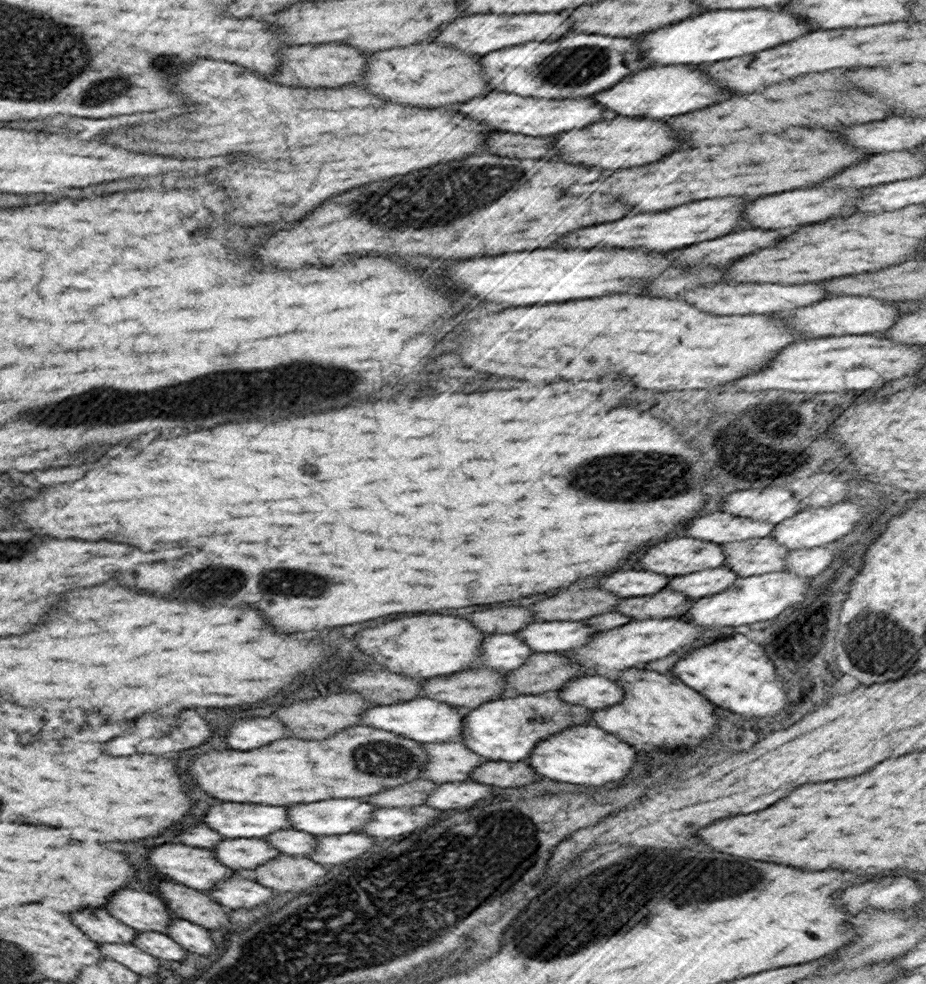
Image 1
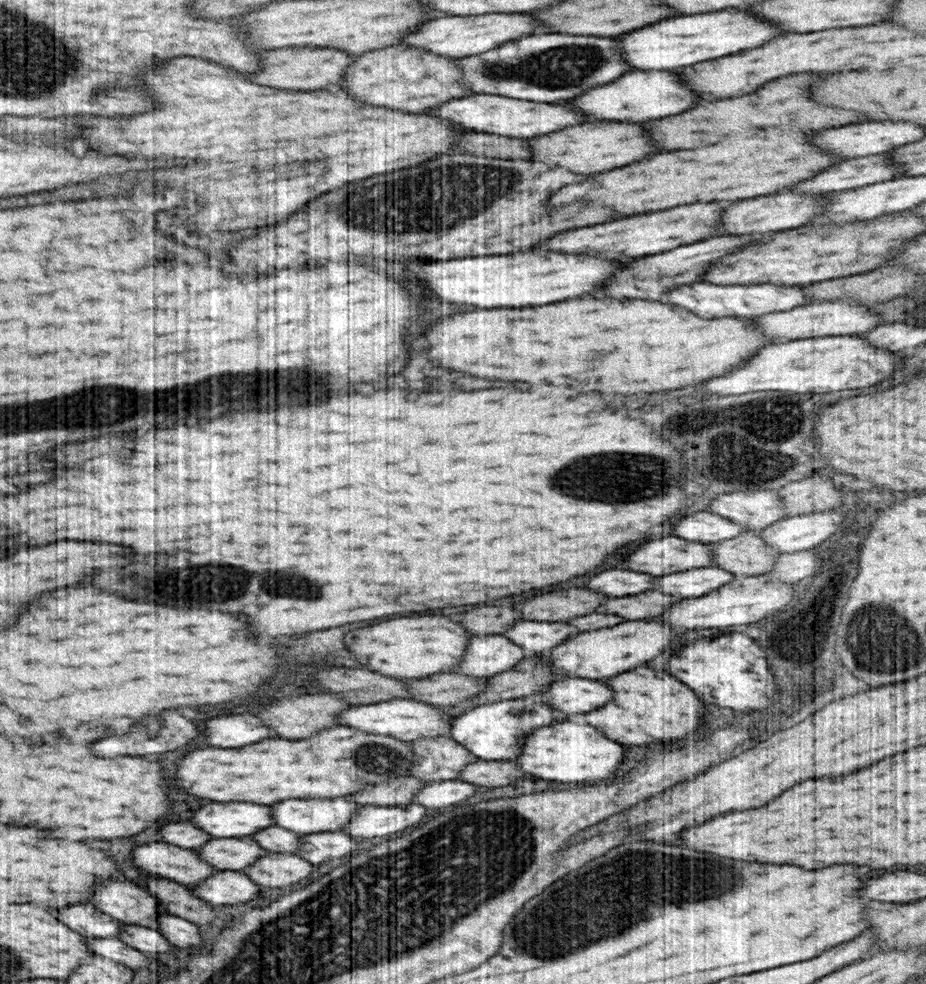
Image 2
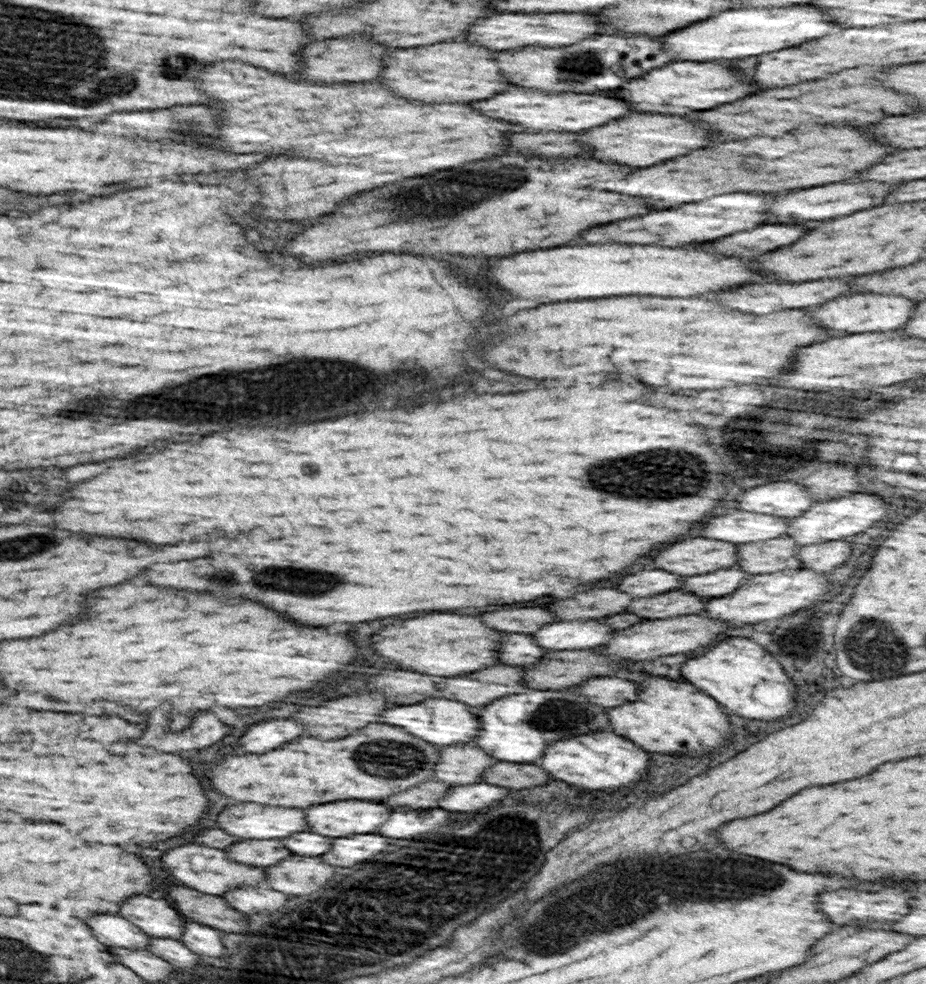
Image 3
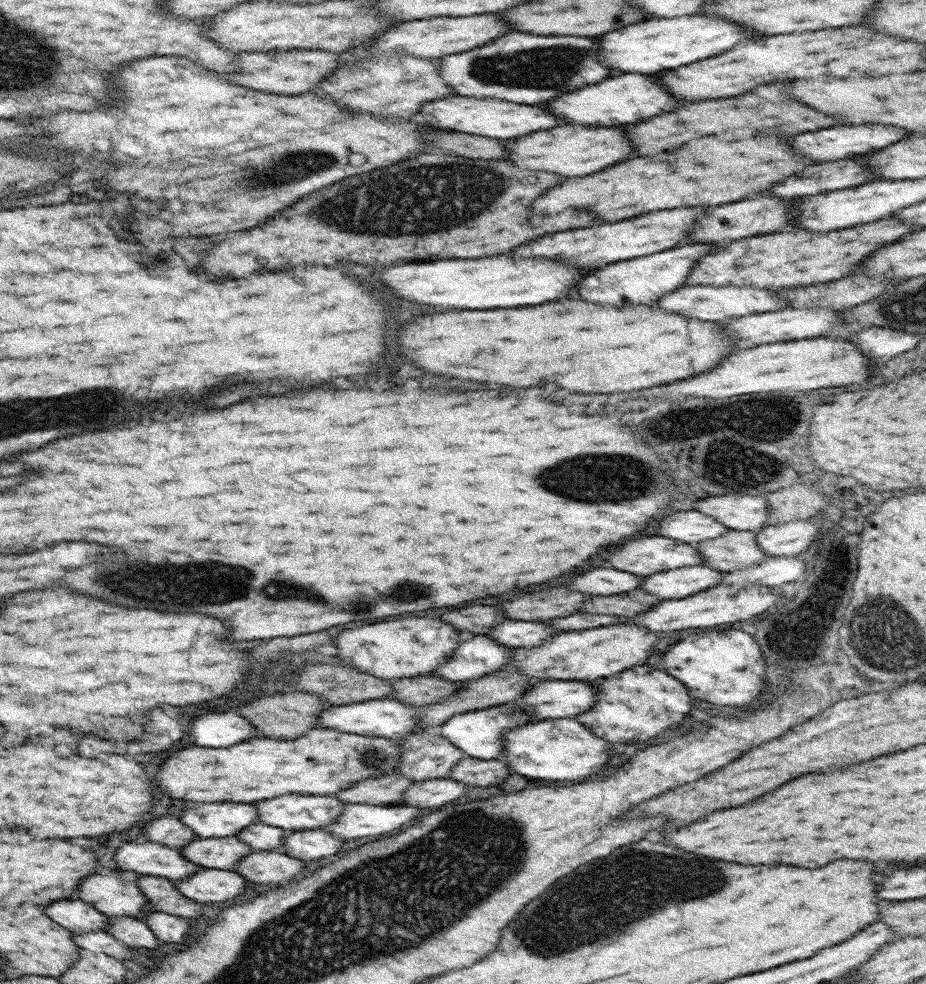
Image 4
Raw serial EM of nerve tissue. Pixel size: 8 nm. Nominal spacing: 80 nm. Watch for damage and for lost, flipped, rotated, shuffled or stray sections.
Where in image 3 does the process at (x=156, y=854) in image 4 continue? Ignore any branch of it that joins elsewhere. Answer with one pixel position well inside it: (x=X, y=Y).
(x=206, y=869)

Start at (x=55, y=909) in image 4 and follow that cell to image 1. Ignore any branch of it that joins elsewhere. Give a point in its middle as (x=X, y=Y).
(x=102, y=927)

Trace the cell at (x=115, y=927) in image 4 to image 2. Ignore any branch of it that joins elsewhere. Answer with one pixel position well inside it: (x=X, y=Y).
(x=142, y=939)

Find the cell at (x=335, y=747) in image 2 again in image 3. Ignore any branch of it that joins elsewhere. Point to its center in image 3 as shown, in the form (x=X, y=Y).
(x=302, y=774)

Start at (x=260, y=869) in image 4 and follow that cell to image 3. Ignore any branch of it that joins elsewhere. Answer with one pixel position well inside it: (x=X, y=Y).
(x=296, y=876)

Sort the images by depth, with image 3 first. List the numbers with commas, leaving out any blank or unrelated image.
3, 1, 2, 4

